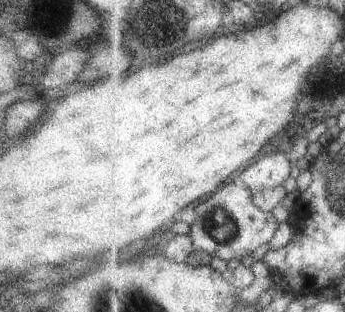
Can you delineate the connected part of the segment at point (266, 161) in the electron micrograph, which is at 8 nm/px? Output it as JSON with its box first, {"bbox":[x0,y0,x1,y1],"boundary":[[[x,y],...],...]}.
{"bbox":[241,153,291,194],"boundary":[[[273,153],[267,157],[261,157],[251,167],[245,167],[241,171],[241,184],[247,186],[254,194],[258,191],[282,186],[291,175],[291,163],[285,153]]]}

